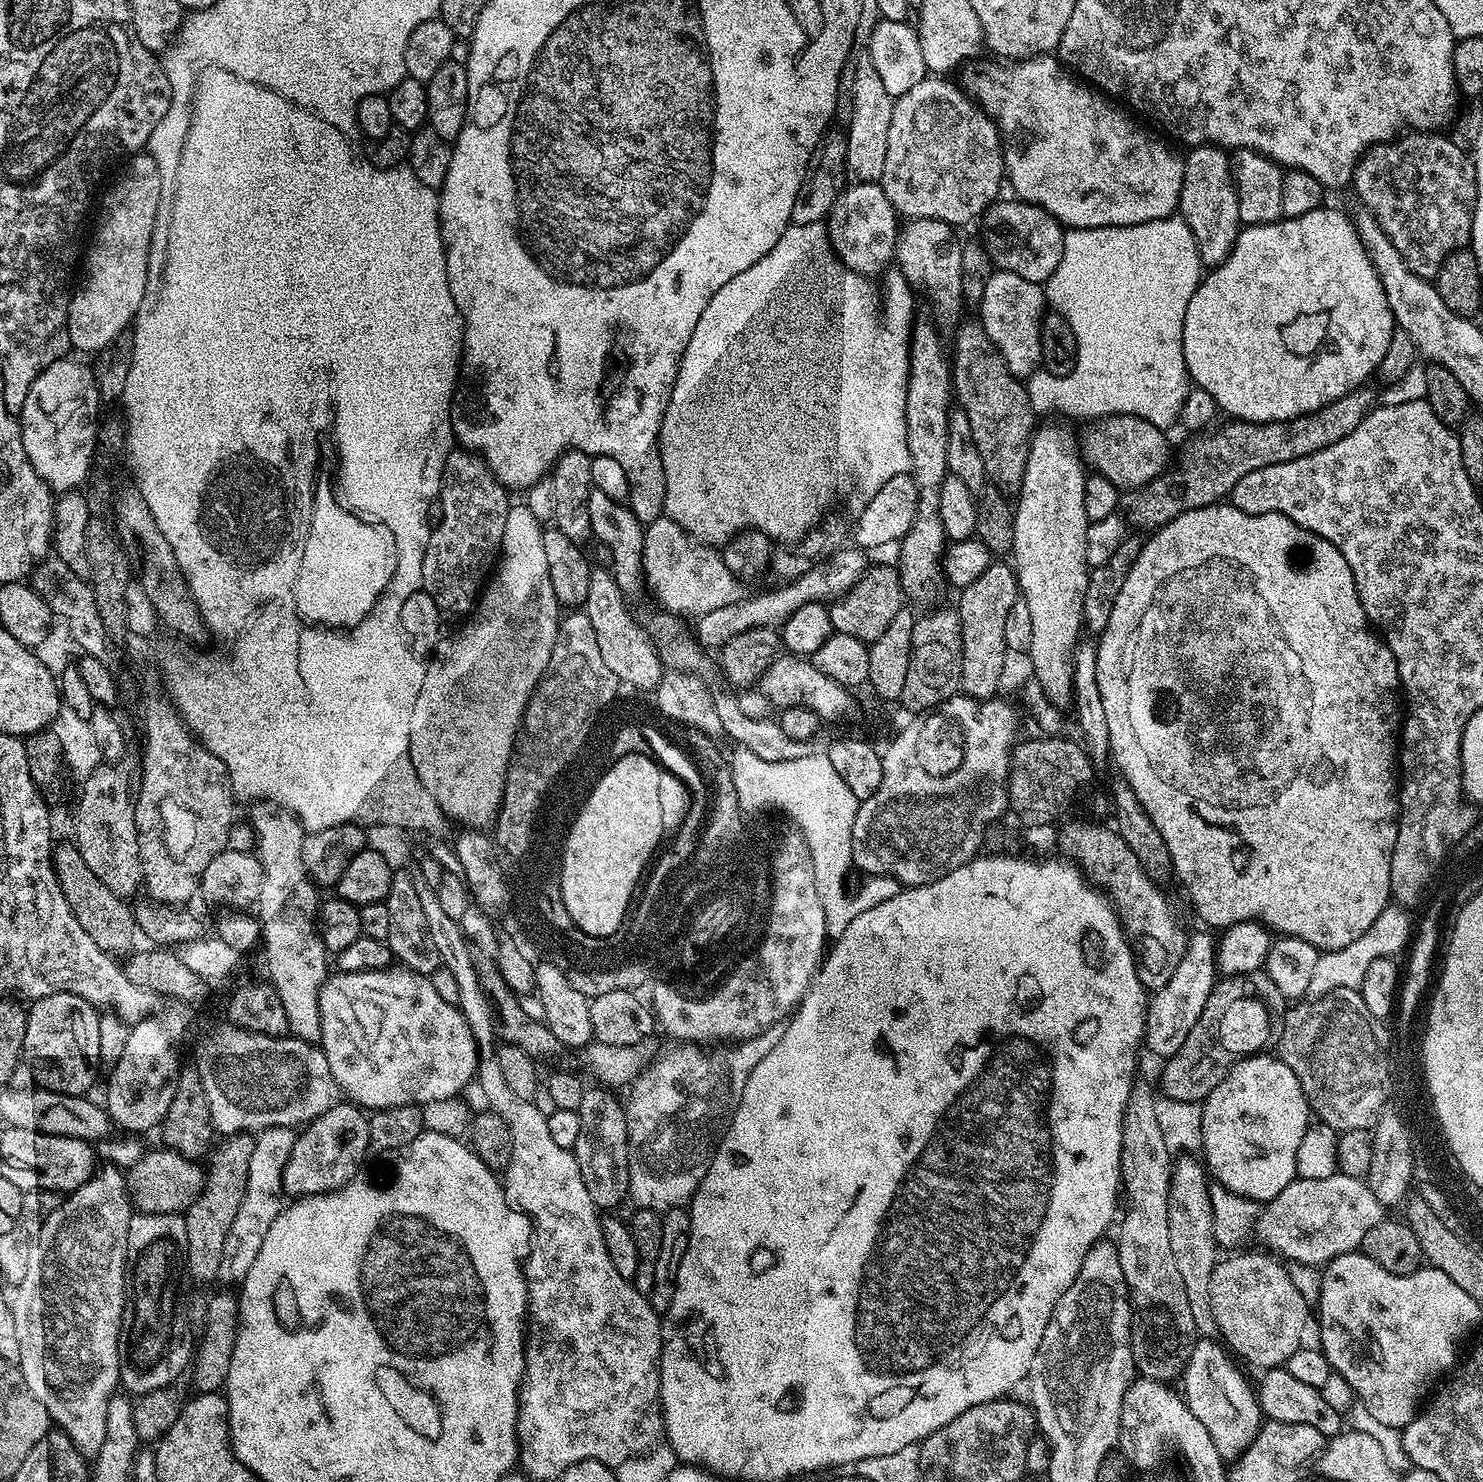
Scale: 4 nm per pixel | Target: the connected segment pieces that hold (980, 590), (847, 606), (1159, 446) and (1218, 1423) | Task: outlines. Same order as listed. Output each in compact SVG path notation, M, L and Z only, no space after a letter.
M992 562L989 567L978 575L970 585L966 585L959 593L960 625L962 626L962 678L960 686L963 695L972 696L975 700L991 700L1000 688L1000 679L1004 676L1004 663L1010 659L1006 646L1006 614L1010 606L1018 599L1018 585L1016 574L1011 563L998 564Z
M895 563L876 564L868 566L857 582L847 593L837 597L831 601L828 613L830 614L830 622L833 629L842 634L850 634L850 638L858 638L863 644L872 645L878 638L882 638L886 626L890 626L894 614L898 614L898 610L905 607L906 595L900 581L900 570Z
M1117 414L1097 419L1078 436L1080 455L1095 475L1110 478L1121 493L1131 494L1158 478L1169 467L1168 440L1165 429L1137 416Z
M1212 1338L1197 1339L1190 1362L1184 1368L1182 1395L1187 1410L1206 1426L1218 1454L1225 1462L1231 1462L1254 1442L1262 1427L1262 1413L1253 1385L1248 1385L1243 1374L1236 1369L1237 1361L1229 1355L1225 1345L1216 1342Z

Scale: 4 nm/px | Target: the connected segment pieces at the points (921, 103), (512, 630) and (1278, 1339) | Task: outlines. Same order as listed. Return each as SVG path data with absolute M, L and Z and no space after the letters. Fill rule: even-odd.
M928 74L922 82L918 82L918 86L910 86L910 90L902 96L895 97L893 113L890 115L889 134L886 137L886 160L885 170L881 173L878 181L881 188L884 189L886 198L890 198L890 202L894 206L894 210L901 217L913 219L932 219L941 220L946 224L959 226L967 220L972 220L981 215L987 209L988 205L993 203L1001 195L1000 183L1003 185L1006 180L1006 152L1000 149L1000 140L1002 141L1002 133L996 126L995 120L960 87L959 83L950 81L940 74Z
M513 503L509 507L506 514L506 526L502 529L502 546L500 547L498 563L490 579L487 581L474 611L471 613L470 619L467 621L469 624L465 626L464 632L457 634L456 641L453 642L452 649L448 652L448 657L437 666L436 676L428 674L424 678L426 690L420 694L418 712L421 717L424 715L425 722L429 724L428 745L420 752L420 756L424 760L420 760L419 756L419 759L415 761L416 773L422 782L422 786L426 786L426 790L434 798L439 811L445 817L448 815L450 819L457 820L460 824L465 824L462 826L468 830L478 830L480 825L484 824L485 821L492 820L494 816L497 800L500 800L504 765L508 759L508 747L512 741L512 734L516 729L516 721L519 720L520 711L524 708L524 702L528 698L529 689L534 686L537 687L538 682L544 677L544 671L550 662L550 650L554 650L556 635L560 633L562 605L556 600L554 586L551 585L550 567L549 563L546 562L545 547L543 545L545 529L545 525L540 525L539 518L526 505Z
M1239 1252L1228 1254L1225 1260L1223 1257L1210 1278L1210 1306L1214 1310L1219 1335L1224 1335L1223 1343L1241 1361L1244 1359L1246 1363L1260 1368L1259 1370L1287 1365L1290 1354L1297 1352L1305 1343L1304 1331L1308 1328L1309 1301L1304 1300L1302 1294L1298 1294L1298 1286L1294 1286L1287 1267L1275 1255Z

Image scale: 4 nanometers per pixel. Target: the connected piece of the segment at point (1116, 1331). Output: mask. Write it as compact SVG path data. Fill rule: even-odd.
M1103 1240L1087 1252L1074 1282L1058 1298L1051 1311L1050 1321L1042 1332L1038 1350L1032 1353L1031 1370L1026 1382L1031 1386L1028 1400L1033 1416L1035 1419L1040 1416L1040 1404L1031 1404L1036 1401L1036 1396L1040 1396L1040 1392L1052 1392L1048 1400L1052 1400L1056 1408L1072 1408L1072 1404L1076 1404L1076 1412L1088 1412L1088 1416L1116 1416L1116 1427L1120 1429L1122 1398L1136 1375L1132 1350L1132 1303L1116 1245Z

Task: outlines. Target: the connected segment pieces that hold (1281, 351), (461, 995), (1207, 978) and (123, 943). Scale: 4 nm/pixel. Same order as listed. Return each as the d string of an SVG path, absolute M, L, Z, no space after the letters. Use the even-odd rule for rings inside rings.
M1319 206L1300 217L1281 218L1272 224L1249 224L1241 227L1228 257L1209 272L1212 273L1209 276L1207 273L1194 290L1190 306L1186 306L1186 318L1182 326L1182 350L1189 381L1195 387L1209 392L1217 409L1223 415L1225 412L1228 415L1225 417L1232 420L1242 420L1245 424L1273 424L1275 420L1298 418L1324 408L1330 402L1361 387L1367 381L1364 379L1377 371L1387 347L1390 346L1394 319L1386 294L1382 290L1382 282L1370 262L1367 250L1362 246L1360 235L1356 233L1355 223L1349 217L1347 220L1336 208Z
M425 886L418 887L418 898L422 902L422 914L424 915L424 927L426 936L432 939L435 955L439 956L441 965L454 974L454 979L458 982L458 1007L460 1013L466 1018L466 1022L472 1028L472 1033L476 1035L477 1041L481 1045L488 1044L494 1040L494 1013L492 1002L489 1000L484 990L478 982L478 975L471 965L469 952L460 933L460 925L454 918L442 910L442 903L439 902L437 889Z
M1193 931L1189 935L1187 950L1183 954L1182 961L1175 967L1174 974L1167 980L1166 986L1155 989L1149 997L1144 1046L1147 1051L1149 1049L1162 1060L1173 1056L1179 1046L1182 1046L1186 1035L1201 1016L1218 979L1217 943L1211 931L1203 931L1196 933Z
M57 843L52 853L52 865L56 868L62 894L74 910L82 930L86 930L86 934L90 934L90 938L94 938L104 952L110 953L113 958L127 958L149 947L148 938L135 921L129 901L102 886L98 874L86 866L84 853L76 849L75 843Z

